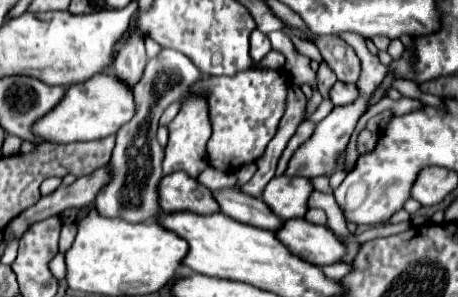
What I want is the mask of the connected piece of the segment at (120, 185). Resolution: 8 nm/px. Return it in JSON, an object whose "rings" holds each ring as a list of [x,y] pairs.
{"rings":[[[162,50],[156,58],[150,58],[140,82],[134,86],[134,96],[138,98],[138,112],[130,124],[122,126],[116,136],[116,148],[108,162],[110,180],[96,196],[96,210],[100,216],[118,216],[128,222],[156,222],[162,216],[160,208],[160,180],[162,180],[162,156],[164,150],[156,142],[156,128],[162,112],[172,102],[186,94],[190,84],[200,80],[200,72],[194,64],[174,50]]]}

